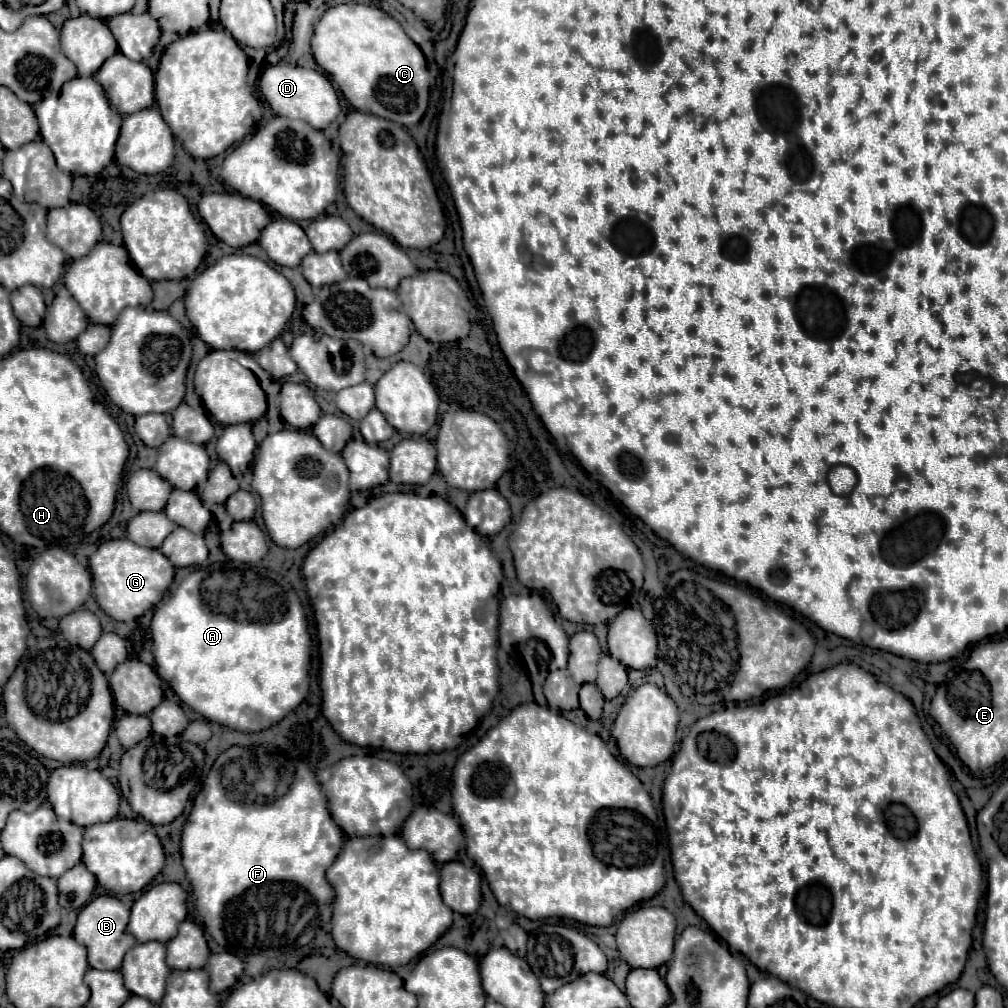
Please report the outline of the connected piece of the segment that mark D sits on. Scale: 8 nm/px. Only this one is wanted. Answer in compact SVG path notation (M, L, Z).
M277 64L267 66L267 70L261 74L261 94L271 104L273 112L279 116L291 116L297 120L307 120L313 128L327 128L339 114L339 98L333 90L333 84L329 78L317 70L301 68L301 66L289 66L289 64Z

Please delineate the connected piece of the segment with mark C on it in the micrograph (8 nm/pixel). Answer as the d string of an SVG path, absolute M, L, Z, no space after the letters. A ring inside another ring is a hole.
M367 4L333 6L317 22L311 48L317 64L331 76L355 110L401 126L413 126L423 118L429 100L425 56L387 12Z

